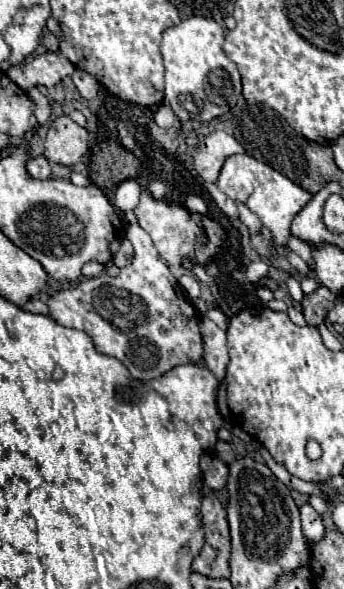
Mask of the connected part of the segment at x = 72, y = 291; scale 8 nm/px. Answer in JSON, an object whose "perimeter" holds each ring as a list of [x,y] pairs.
{"perimeter":[[[138,224],[126,226],[126,238],[134,244],[132,264],[122,268],[116,278],[102,272],[94,278],[80,280],[72,288],[54,292],[46,300],[50,316],[66,328],[78,328],[90,334],[98,352],[116,356],[138,380],[158,378],[180,364],[202,362],[204,342],[198,330],[198,318],[180,284],[158,258],[150,236]]]}

